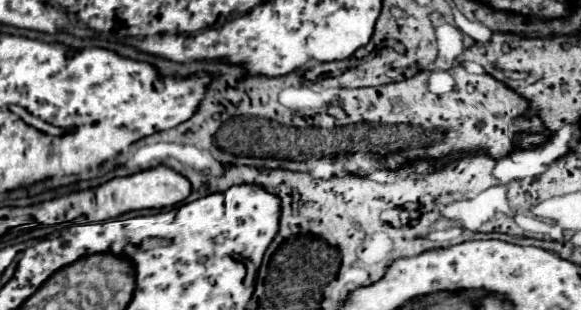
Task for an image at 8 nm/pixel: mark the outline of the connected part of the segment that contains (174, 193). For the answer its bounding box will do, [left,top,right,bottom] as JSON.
[29,166,191,226]

